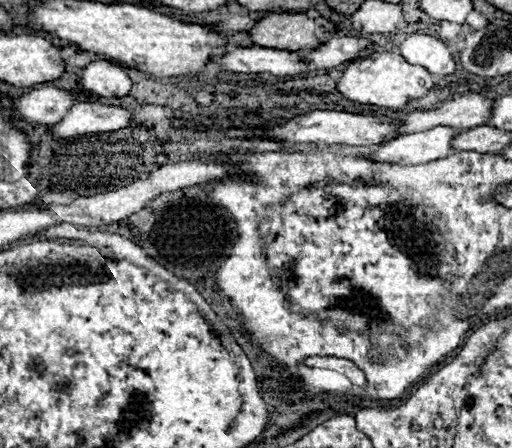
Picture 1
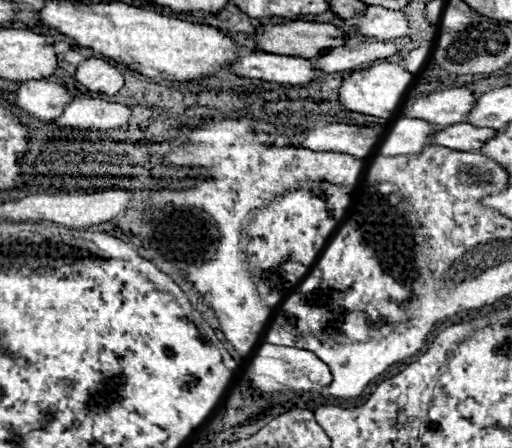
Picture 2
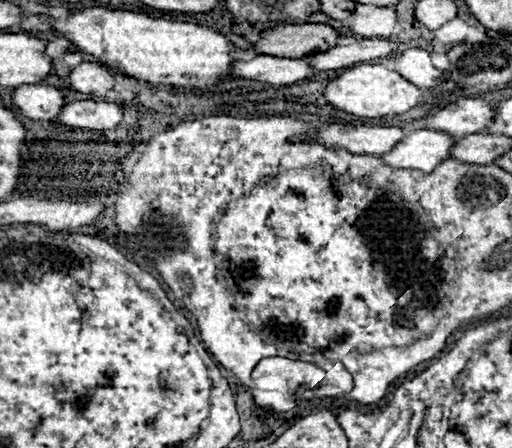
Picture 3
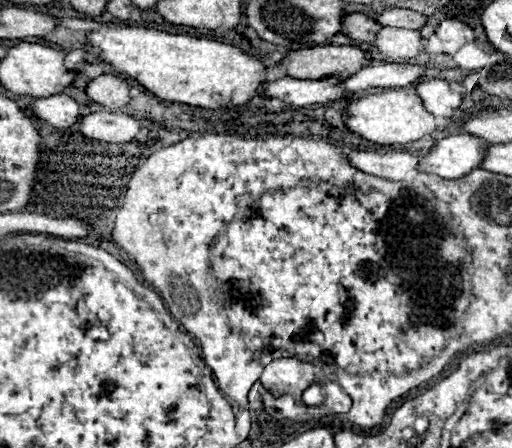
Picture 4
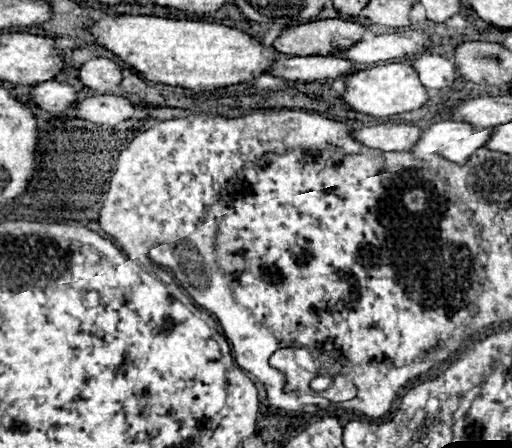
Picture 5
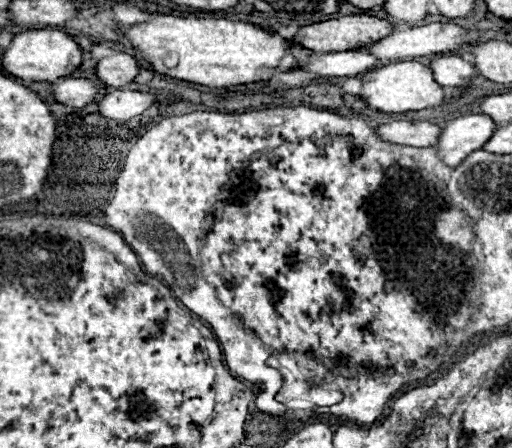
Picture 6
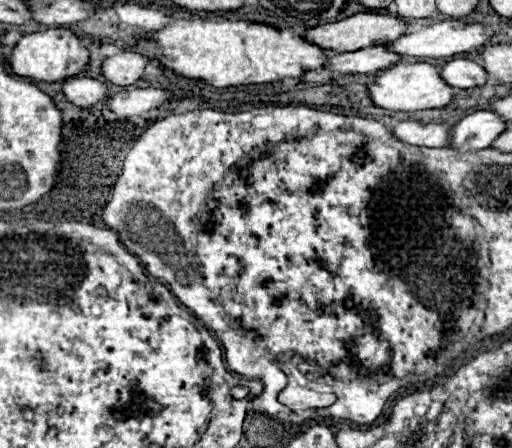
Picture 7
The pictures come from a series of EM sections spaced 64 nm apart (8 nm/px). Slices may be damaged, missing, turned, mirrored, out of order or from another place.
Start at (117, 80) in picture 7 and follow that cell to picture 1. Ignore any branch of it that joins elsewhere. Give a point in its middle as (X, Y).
(103, 78)

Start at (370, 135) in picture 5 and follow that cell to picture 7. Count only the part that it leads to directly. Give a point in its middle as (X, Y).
(412, 133)

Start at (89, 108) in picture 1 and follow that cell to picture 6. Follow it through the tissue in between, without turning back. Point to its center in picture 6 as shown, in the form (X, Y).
(123, 105)

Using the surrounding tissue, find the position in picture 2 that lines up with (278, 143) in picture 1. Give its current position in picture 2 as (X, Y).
(271, 149)

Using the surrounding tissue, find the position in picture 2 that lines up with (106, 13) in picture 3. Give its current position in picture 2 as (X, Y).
(119, 10)

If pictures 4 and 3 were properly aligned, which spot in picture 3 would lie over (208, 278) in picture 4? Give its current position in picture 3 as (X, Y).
(204, 260)

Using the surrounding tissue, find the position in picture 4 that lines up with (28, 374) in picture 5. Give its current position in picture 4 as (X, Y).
(10, 393)

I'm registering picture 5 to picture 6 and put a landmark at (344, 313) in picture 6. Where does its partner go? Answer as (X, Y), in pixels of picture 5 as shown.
(354, 310)

